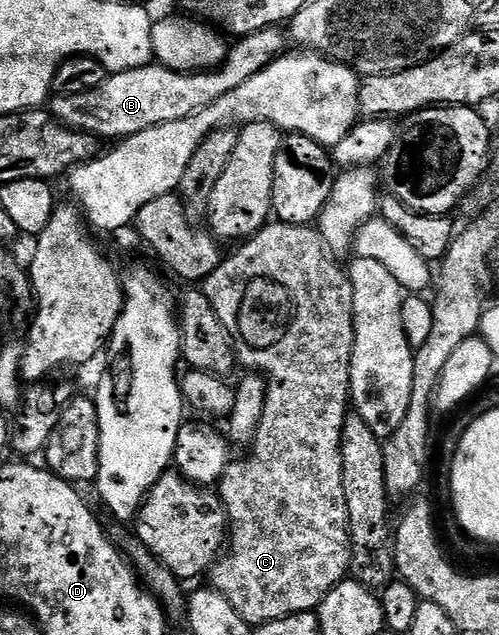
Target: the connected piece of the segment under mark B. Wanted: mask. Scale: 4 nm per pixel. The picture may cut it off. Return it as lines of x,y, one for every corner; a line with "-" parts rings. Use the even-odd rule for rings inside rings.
269,28
243,35
239,40
231,43
227,58
220,66
215,69
205,69
203,72
180,73
164,65
153,64
126,72
108,74
104,83
97,90
81,94
55,95
50,102
50,113
57,122
64,123
72,130
84,130
88,134
95,134
100,140
104,140
104,138
123,140
151,126
166,124
170,120
182,120
186,116
214,104
214,100
234,92
234,88
238,88
238,84
246,84
246,80
250,80
250,76
254,76
262,68
269,66
276,58
281,57
286,50
284,47
286,34
285,31
284,34
282,31
283,29
280,28

